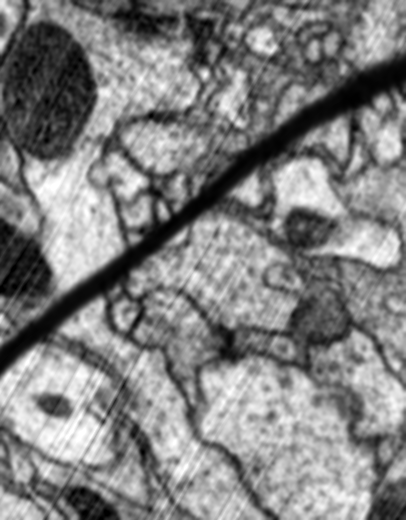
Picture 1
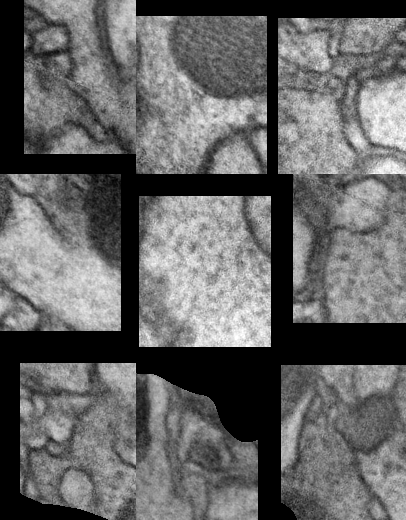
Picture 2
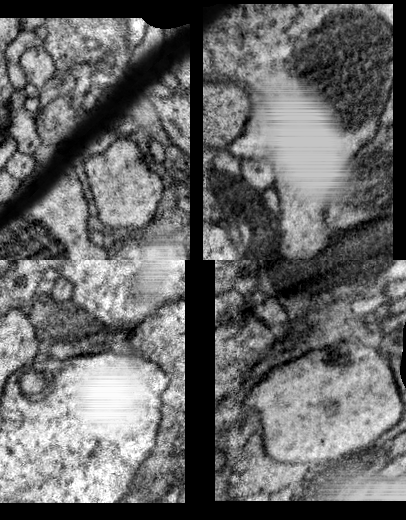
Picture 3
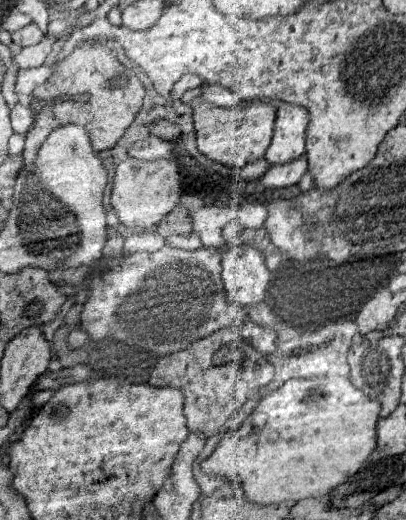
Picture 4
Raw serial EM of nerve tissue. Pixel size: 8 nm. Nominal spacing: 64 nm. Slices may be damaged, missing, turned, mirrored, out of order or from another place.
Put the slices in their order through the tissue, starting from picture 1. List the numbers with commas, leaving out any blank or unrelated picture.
1, 2, 3, 4

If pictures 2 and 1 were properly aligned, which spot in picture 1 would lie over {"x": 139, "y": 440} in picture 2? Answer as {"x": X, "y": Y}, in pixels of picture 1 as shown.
{"x": 33, "y": 298}

